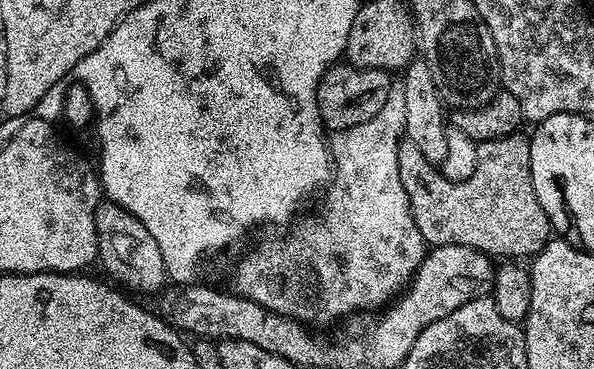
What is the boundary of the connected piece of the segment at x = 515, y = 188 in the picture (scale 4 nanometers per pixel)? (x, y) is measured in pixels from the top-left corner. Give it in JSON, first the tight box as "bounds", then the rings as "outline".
{"bounds":[398,131,553,258],"outline":[[[523,131],[503,136],[497,140],[479,141],[476,156],[480,161],[476,164],[472,176],[465,180],[451,180],[440,173],[441,169],[432,165],[408,139],[400,141],[398,150],[398,174],[402,178],[402,186],[408,195],[408,205],[412,211],[414,222],[428,246],[470,246],[479,252],[485,252],[493,258],[531,258],[539,254],[548,245],[553,235],[552,224],[548,221],[546,210],[542,210],[542,202],[538,202],[538,194],[534,194],[534,182],[530,174],[530,139]]]}

